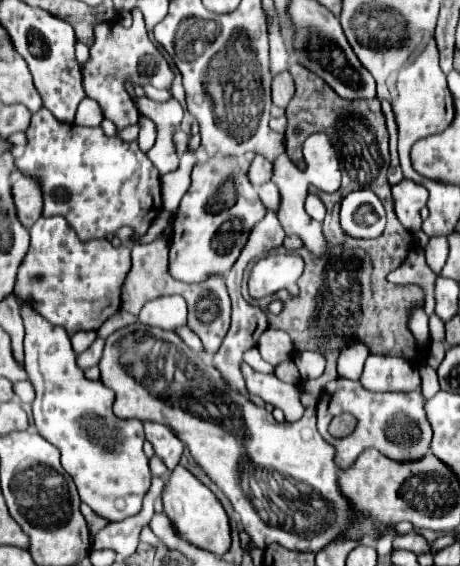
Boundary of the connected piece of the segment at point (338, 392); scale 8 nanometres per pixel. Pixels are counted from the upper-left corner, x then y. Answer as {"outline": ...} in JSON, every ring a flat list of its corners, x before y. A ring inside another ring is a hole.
{"outline":[[337,378,329,382,317,402,317,428,321,436,337,448,335,460,341,470,353,466,357,456,367,448,377,448,391,460,415,460,423,454,431,452,431,426,427,426,427,418,423,418,423,396,419,390,415,392,395,392,395,394,375,394,365,390,357,380],[349,412,357,418,355,430,345,438,335,438,327,432,327,426,333,414]]}

